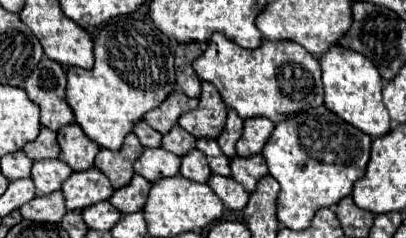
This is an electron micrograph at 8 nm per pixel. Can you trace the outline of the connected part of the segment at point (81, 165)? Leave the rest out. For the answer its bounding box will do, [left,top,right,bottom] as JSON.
[56,123,98,171]

